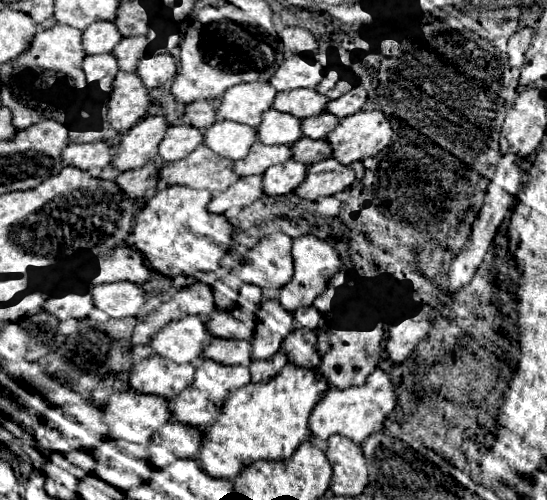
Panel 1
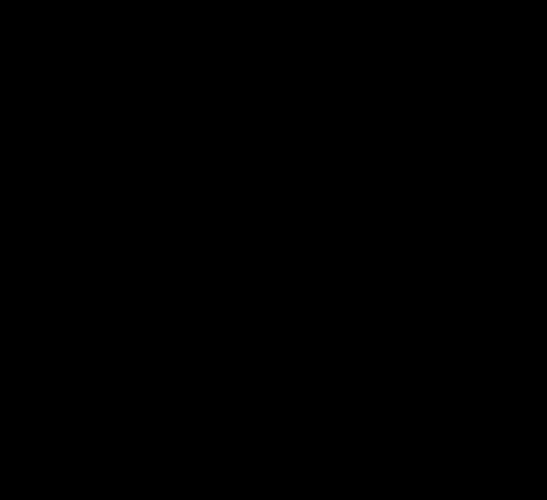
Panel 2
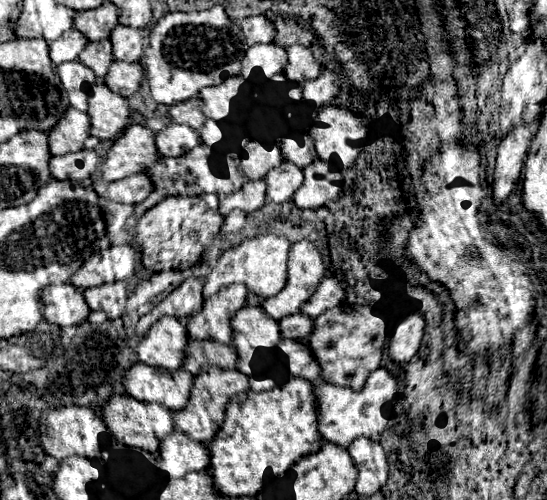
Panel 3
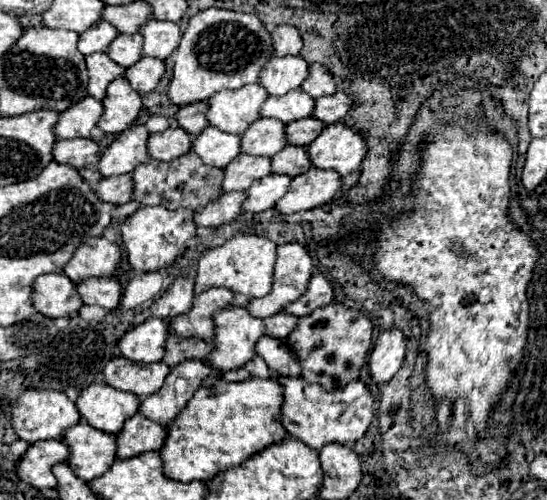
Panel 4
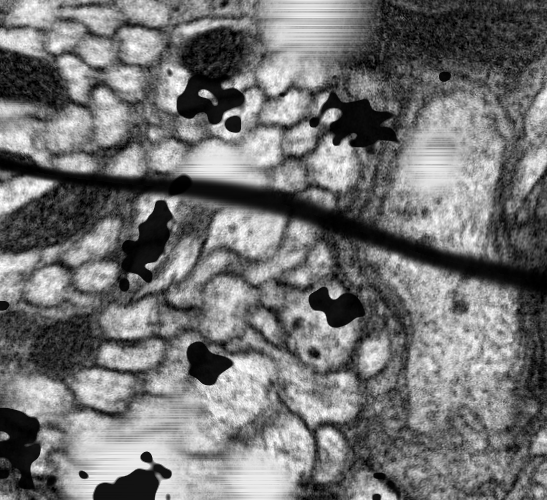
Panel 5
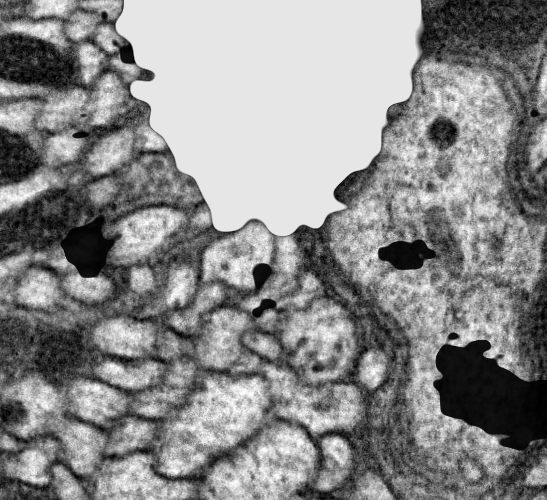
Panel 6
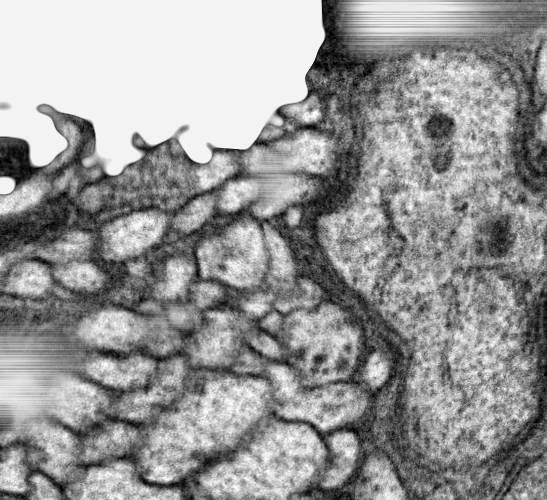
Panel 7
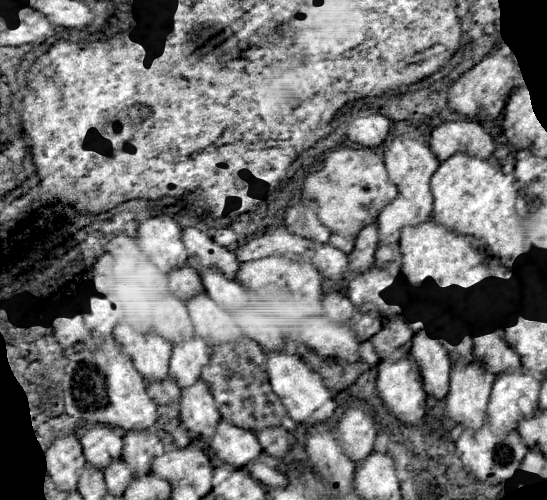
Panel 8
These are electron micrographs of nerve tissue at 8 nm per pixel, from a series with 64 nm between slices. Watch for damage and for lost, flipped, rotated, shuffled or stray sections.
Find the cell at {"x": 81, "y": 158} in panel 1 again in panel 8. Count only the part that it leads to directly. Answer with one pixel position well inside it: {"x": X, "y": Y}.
{"x": 234, "y": 491}

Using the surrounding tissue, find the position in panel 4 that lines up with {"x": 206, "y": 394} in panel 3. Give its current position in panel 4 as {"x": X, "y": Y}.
{"x": 182, "y": 384}

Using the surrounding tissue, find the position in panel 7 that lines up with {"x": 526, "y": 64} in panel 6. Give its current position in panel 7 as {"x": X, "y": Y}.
{"x": 521, "y": 57}

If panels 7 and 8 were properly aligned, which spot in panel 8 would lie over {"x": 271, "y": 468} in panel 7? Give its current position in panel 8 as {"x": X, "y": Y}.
{"x": 482, "y": 197}

